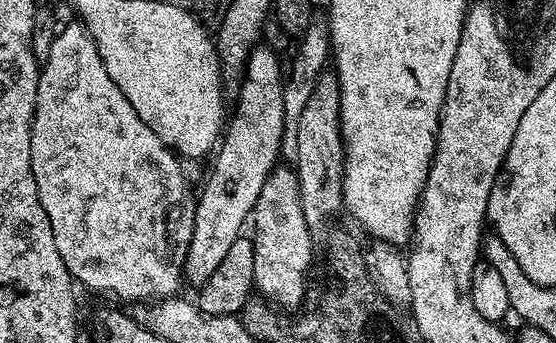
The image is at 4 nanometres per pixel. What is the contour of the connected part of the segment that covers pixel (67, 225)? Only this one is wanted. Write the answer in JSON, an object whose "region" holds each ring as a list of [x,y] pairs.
{"region":[[[79,21],[69,22],[65,32],[57,35],[53,41],[53,48],[50,49],[50,57],[42,62],[42,66],[38,71],[36,80],[36,112],[32,118],[32,136],[30,137],[30,157],[32,158],[32,168],[34,169],[34,181],[38,185],[38,197],[42,201],[42,209],[46,209],[46,217],[50,221],[50,229],[54,233],[54,245],[58,245],[58,253],[62,253],[62,261],[66,265],[66,269],[72,274],[73,280],[77,284],[85,283],[92,291],[105,291],[108,295],[113,295],[116,299],[148,299],[144,301],[159,301],[167,299],[168,296],[175,296],[180,290],[180,283],[184,279],[184,262],[186,261],[186,253],[188,246],[192,240],[192,230],[194,229],[194,217],[196,216],[196,208],[190,202],[188,203],[188,183],[184,180],[184,171],[180,168],[181,160],[156,136],[151,129],[138,117],[138,113],[134,113],[134,109],[130,105],[130,101],[126,101],[126,97],[122,93],[122,89],[118,89],[118,85],[114,85],[114,81],[110,81],[110,73],[106,73],[106,65],[102,65],[102,57],[98,57],[98,49],[94,45],[92,38],[88,36],[88,30],[84,24]]]}

